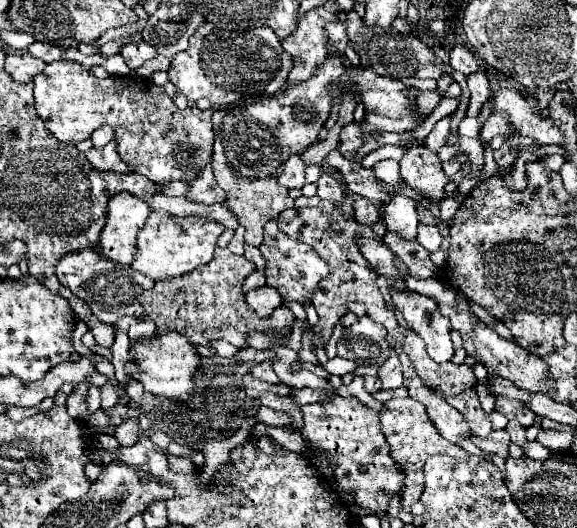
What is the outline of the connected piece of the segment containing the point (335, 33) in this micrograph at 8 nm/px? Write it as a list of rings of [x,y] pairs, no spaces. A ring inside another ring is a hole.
[[[330,23],[326,29],[328,29],[328,43],[334,45],[340,53],[344,53],[346,45],[350,43],[346,35],[346,23]]]

